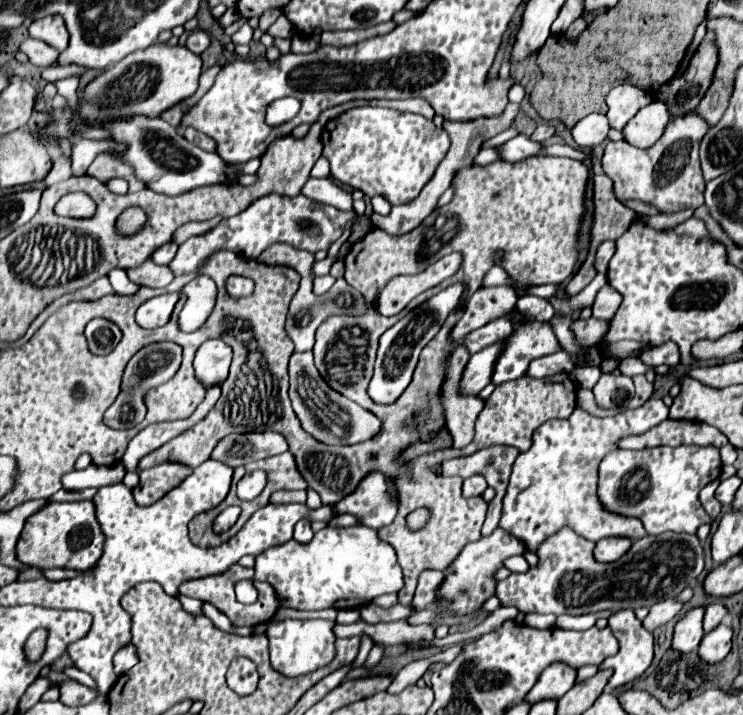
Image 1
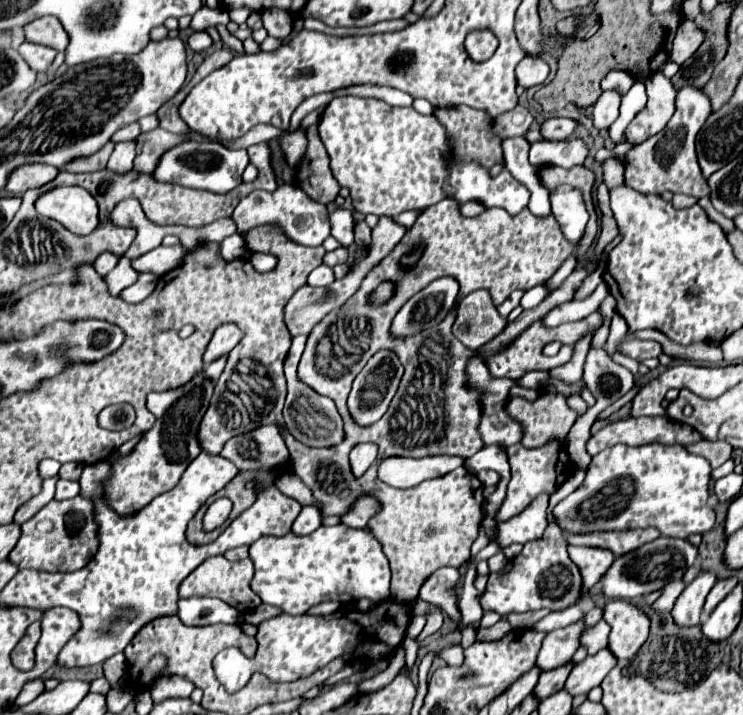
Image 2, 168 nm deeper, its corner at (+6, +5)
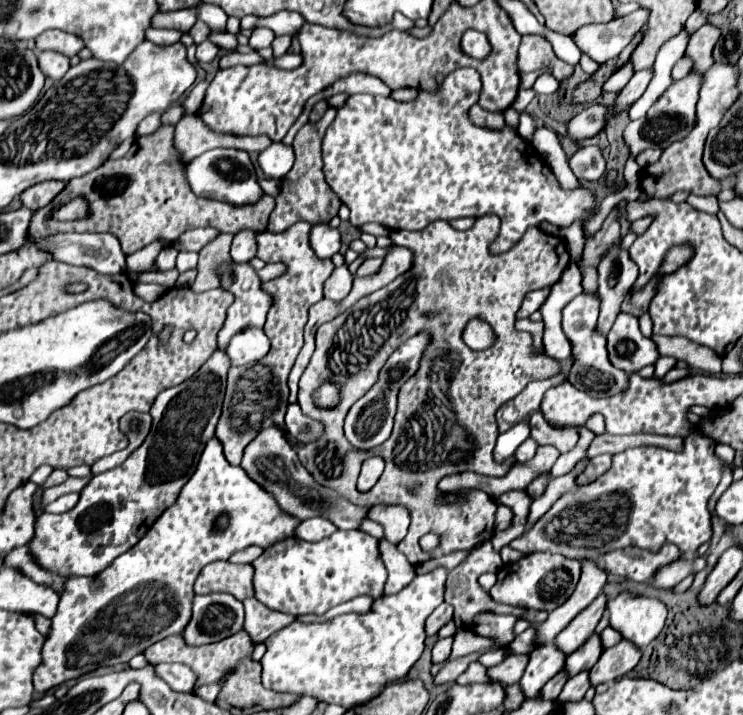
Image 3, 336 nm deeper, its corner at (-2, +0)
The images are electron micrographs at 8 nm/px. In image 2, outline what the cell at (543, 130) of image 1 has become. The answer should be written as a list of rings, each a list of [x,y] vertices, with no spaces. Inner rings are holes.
[[[547,119],[541,125],[541,133],[547,141],[563,141],[571,137],[571,133],[579,127],[575,119]]]

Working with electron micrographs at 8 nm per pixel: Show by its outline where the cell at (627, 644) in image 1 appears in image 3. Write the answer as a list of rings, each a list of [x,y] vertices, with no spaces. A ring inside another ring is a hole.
[[[629,592],[613,598],[607,608],[611,612],[611,628],[615,628],[625,640],[633,642],[639,650],[659,636],[667,618],[667,608],[661,600],[633,596]]]

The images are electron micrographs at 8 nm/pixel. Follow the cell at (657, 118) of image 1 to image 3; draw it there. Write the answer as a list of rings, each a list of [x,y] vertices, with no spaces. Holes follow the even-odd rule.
[[[689,74],[683,80],[675,82],[673,86],[667,88],[667,92],[649,108],[645,118],[639,118],[635,122],[631,122],[625,132],[625,144],[629,146],[629,150],[647,150],[647,148],[667,148],[667,144],[681,140],[683,136],[687,136],[687,132],[693,128],[695,124],[695,104],[697,104],[697,94],[699,94],[699,84],[701,84],[701,76],[699,74]]]

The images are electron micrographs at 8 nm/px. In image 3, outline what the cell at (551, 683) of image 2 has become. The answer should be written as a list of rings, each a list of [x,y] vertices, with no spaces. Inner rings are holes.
[[[593,636],[593,640],[587,640],[587,644],[583,644],[579,650],[575,650],[571,656],[567,656],[565,660],[565,672],[567,676],[575,676],[579,672],[591,670],[593,664],[599,660],[601,656],[601,642],[599,636]]]

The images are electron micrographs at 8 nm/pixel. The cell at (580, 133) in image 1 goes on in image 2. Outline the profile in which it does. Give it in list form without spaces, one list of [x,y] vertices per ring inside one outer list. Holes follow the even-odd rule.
[[[603,91],[593,107],[593,123],[597,129],[609,129],[609,125],[617,119],[621,105],[619,91]]]

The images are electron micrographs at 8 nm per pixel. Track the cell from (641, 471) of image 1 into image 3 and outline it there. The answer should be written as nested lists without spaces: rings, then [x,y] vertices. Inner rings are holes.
[[[693,432],[685,438],[685,450],[681,454],[657,446],[641,446],[619,452],[613,456],[613,464],[603,476],[599,476],[595,482],[587,486],[577,488],[573,492],[575,500],[569,498],[569,492],[567,496],[559,498],[537,524],[533,524],[523,536],[513,540],[515,544],[511,548],[523,554],[557,552],[577,560],[585,558],[597,560],[605,552],[625,546],[659,550],[663,542],[673,542],[679,546],[683,554],[687,556],[695,554],[697,548],[709,542],[713,536],[711,512],[707,510],[707,500],[711,498],[721,480],[721,460],[715,456],[713,448],[715,448],[713,440],[707,440],[701,434]]]

